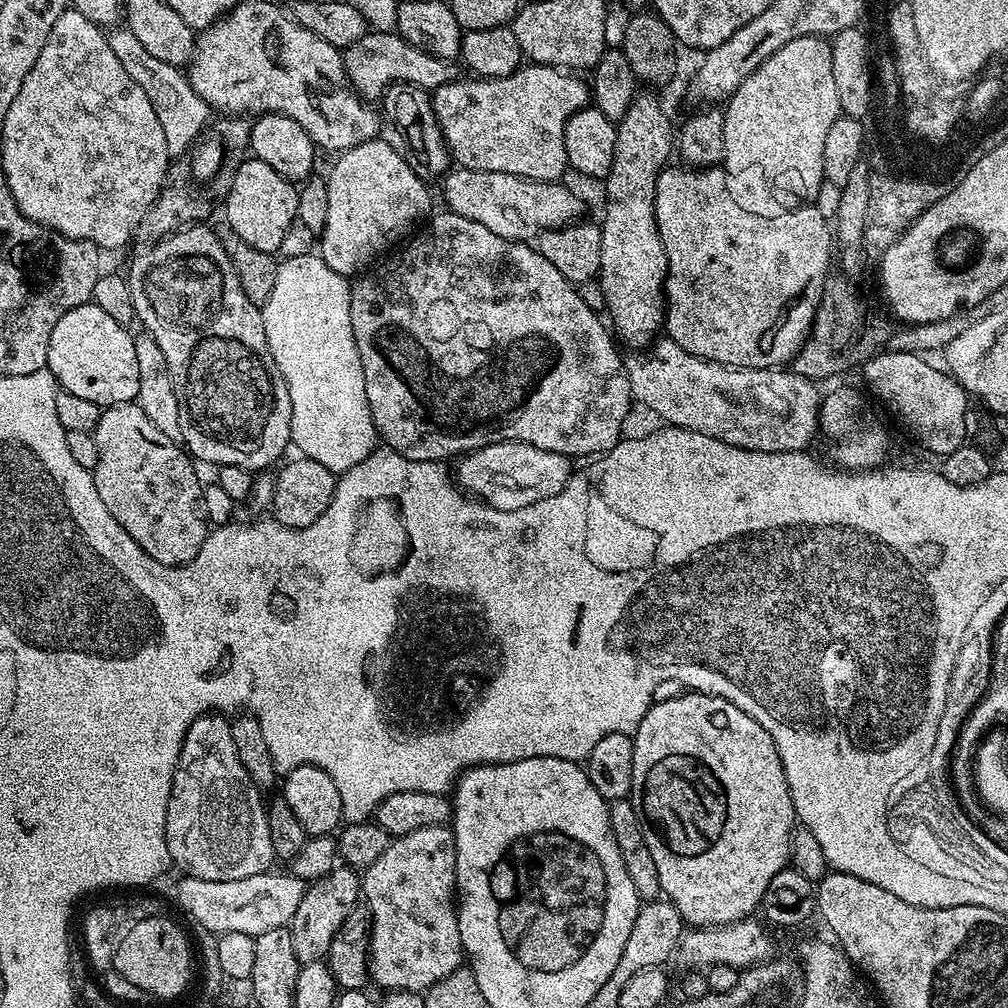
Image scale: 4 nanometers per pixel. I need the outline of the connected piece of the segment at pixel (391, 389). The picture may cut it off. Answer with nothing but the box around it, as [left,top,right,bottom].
[350,210,634,462]

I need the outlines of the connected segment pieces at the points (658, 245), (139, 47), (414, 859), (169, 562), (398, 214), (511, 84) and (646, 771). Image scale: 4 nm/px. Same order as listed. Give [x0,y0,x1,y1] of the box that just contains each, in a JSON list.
[[598,90,674,350],[109,28,210,157],[362,826,465,993],[91,402,210,568],[318,138,432,278],[432,63,590,181],[632,690,798,928]]

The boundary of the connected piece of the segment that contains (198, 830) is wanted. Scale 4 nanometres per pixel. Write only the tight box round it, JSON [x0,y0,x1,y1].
[166,714,274,882]

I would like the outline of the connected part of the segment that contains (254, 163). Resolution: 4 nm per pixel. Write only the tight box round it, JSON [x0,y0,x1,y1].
[222,158,298,254]

